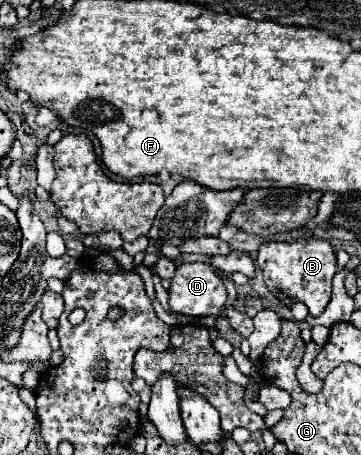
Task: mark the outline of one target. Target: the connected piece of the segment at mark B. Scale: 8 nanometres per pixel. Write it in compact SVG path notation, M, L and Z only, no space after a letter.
M297 239L291 243L263 243L257 251L257 265L263 271L265 283L269 291L281 299L281 303L289 305L301 301L309 307L311 315L319 315L325 311L331 299L331 279L337 273L337 259L335 249L327 239Z

